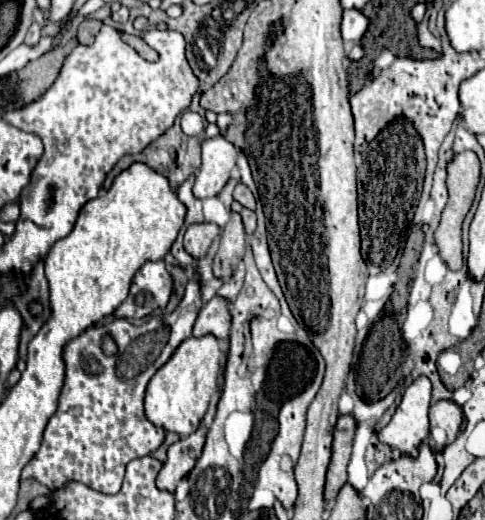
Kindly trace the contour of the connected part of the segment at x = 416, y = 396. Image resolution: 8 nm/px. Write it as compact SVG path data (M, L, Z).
M418 377L404 391L392 421L378 433L380 441L414 459L420 443L429 436L430 393L430 381L426 377Z

